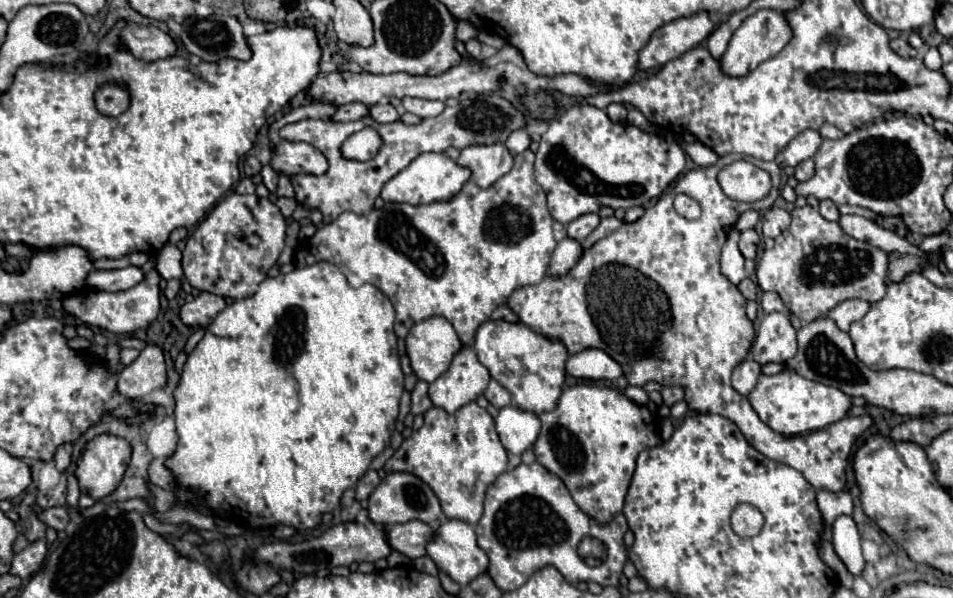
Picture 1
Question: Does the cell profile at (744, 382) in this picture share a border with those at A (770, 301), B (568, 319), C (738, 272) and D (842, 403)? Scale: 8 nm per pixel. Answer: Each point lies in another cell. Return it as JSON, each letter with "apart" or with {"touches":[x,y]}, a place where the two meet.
{"A":"apart","B":{"touches":[731,378]},"C":"apart","D":{"touches":[755,386]}}

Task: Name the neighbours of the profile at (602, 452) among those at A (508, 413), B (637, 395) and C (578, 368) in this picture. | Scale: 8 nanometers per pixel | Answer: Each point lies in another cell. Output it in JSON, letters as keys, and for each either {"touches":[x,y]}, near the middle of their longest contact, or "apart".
{"A":{"touches":[539,431]},"B":{"touches":[633,400]},"C":{"touches":[588,381]}}

